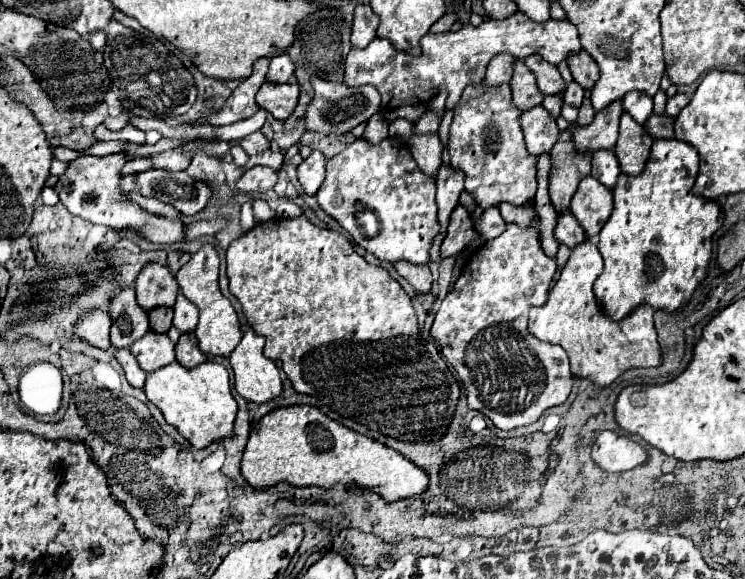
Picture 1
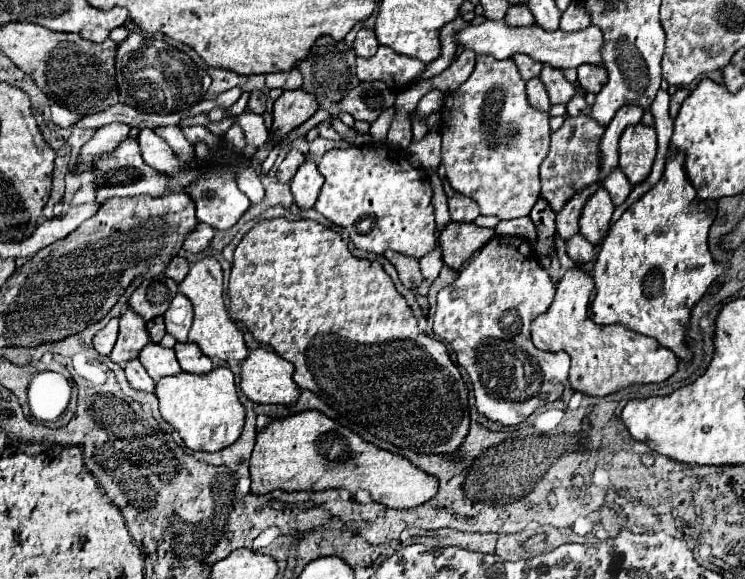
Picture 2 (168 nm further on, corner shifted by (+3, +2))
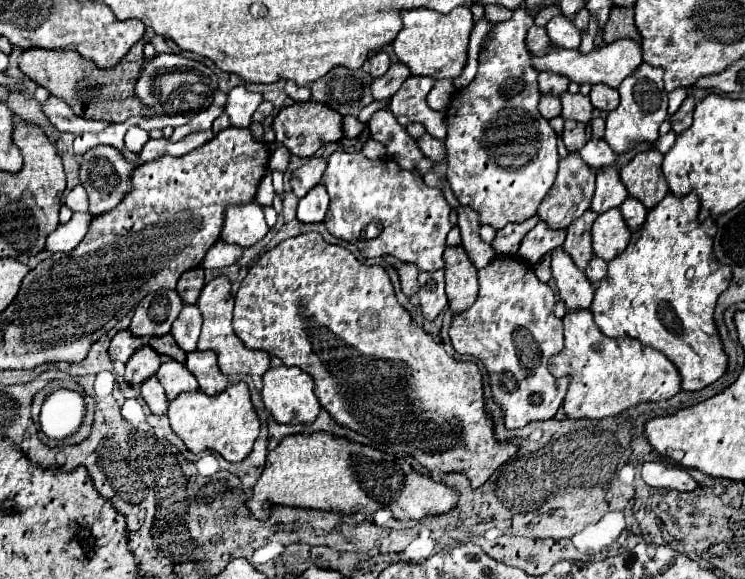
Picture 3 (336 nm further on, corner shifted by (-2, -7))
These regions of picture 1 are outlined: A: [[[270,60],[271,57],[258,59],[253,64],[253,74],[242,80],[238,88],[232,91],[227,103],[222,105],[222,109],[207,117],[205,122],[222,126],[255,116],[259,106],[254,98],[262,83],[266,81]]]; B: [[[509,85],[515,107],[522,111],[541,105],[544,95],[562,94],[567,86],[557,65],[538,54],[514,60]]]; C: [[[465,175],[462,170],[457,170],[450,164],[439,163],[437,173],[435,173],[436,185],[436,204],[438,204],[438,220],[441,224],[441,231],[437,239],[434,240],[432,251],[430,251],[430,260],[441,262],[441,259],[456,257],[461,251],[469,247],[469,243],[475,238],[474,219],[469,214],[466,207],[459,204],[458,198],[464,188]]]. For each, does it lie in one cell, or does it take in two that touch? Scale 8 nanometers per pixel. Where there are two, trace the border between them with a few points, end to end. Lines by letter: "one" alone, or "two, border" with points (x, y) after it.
A: one
B: two, border (523, 59), (523, 63), (534, 76), (537, 89), (543, 95)
C: two, border (458, 204), (449, 213), (446, 231), (438, 249), (441, 258)

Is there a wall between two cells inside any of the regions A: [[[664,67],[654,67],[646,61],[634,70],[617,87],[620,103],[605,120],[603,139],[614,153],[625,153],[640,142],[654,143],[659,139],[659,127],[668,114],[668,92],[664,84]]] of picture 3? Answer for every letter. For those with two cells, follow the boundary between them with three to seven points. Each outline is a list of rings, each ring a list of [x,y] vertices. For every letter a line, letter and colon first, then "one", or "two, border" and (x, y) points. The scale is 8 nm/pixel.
A: one

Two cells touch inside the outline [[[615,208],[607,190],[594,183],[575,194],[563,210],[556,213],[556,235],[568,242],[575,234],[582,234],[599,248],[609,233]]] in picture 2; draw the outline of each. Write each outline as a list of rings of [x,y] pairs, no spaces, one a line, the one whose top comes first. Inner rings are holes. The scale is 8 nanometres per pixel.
[[[594,183],[592,186],[579,191],[575,197],[571,198],[570,202],[567,202],[561,212],[556,213],[556,235],[565,242],[570,241],[570,238],[574,237],[575,234],[580,234],[579,220],[583,208],[599,187],[601,186],[598,183]]]
[[[599,187],[595,194],[587,200],[579,220],[580,234],[593,246],[599,248],[610,230],[611,216],[616,206],[610,194]]]

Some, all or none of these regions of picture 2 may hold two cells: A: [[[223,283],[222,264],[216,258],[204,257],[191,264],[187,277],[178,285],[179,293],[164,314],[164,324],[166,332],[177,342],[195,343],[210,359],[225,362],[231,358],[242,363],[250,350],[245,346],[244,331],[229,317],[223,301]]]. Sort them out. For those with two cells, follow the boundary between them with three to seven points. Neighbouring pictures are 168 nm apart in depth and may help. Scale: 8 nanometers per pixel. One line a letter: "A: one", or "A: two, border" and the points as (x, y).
A: two, border (179, 293), (182, 293), (190, 301), (193, 308), (193, 318), (187, 333), (188, 340)

